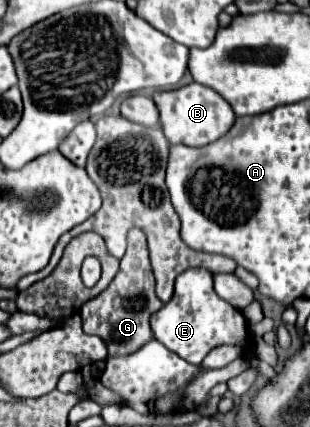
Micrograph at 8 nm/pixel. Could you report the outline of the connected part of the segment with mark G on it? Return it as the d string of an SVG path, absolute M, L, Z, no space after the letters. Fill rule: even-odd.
M133 227L127 233L127 253L121 259L119 273L101 295L97 295L79 309L79 315L83 319L83 331L101 337L107 345L109 357L125 357L135 353L139 347L143 347L153 339L149 317L161 307L163 303L155 295L155 277L149 265L145 233Z

